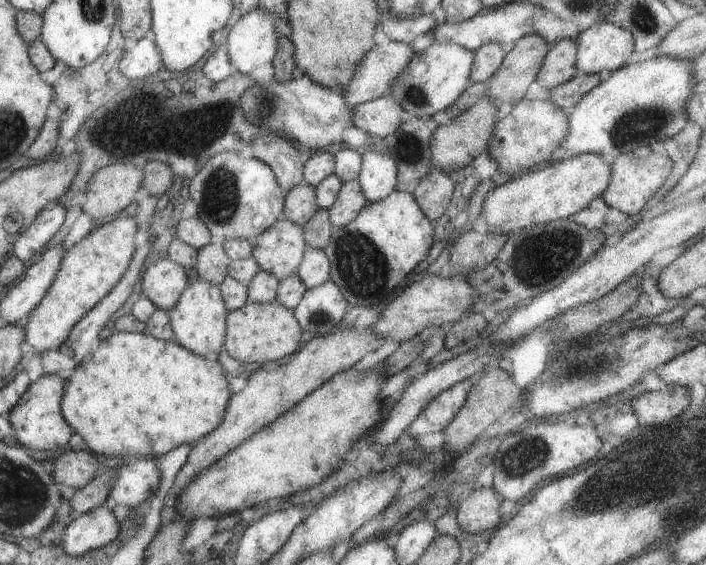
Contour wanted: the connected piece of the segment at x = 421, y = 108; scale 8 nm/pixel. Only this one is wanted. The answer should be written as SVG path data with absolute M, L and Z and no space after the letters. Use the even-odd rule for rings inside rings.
M430 42L429 46L413 54L401 76L393 82L388 95L400 104L405 112L415 117L427 118L439 110L445 110L461 96L461 92L470 85L469 72L473 51L451 43Z

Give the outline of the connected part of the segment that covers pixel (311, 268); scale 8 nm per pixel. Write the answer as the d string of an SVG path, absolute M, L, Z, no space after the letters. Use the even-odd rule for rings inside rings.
M306 247L295 275L299 277L306 289L310 289L329 280L329 272L329 261L325 253L319 249Z

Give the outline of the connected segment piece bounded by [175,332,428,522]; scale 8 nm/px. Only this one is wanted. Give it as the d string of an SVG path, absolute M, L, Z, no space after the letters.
M423 332L401 341L398 348L381 364L375 364L364 371L355 370L352 367L334 374L329 380L326 380L321 386L317 386L314 391L309 392L289 410L278 416L277 420L274 420L269 426L257 430L253 436L243 440L216 463L209 464L209 468L205 468L197 476L193 476L193 480L189 480L189 484L185 484L185 488L179 492L175 510L181 516L181 520L191 522L195 519L211 518L211 516L213 518L222 517L233 512L240 512L259 502L267 502L271 498L290 497L295 492L321 484L327 476L331 476L337 468L341 468L345 454L349 452L350 448L353 448L353 444L357 440L361 440L361 436L369 434L382 419L381 403L383 401L377 397L382 384L389 376L406 368L411 361L419 359L427 336L428 334Z

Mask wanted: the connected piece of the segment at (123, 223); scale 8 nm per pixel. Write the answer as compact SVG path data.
M133 217L115 218L96 227L93 232L89 231L85 238L72 243L69 248L66 247L53 282L22 322L24 340L33 348L33 355L39 356L47 350L57 350L75 322L83 318L117 284L131 260L136 230L137 224Z

